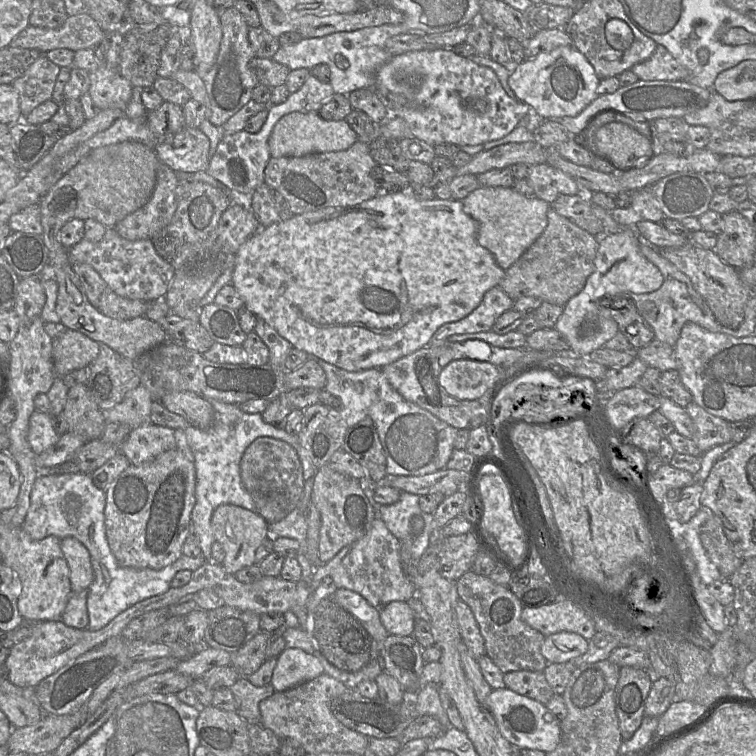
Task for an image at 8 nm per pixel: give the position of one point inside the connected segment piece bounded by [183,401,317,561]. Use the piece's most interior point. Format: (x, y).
(217, 451)

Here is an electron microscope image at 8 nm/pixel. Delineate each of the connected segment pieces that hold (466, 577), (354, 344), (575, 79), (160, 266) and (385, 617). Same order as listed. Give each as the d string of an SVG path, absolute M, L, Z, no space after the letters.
M469 570L455 582L458 598L466 603L478 624L486 655L503 672L529 670L543 672L548 662L541 653L545 636L521 618L523 605L508 585L494 583L488 576Z
M404 190L380 192L374 198L354 206L330 207L294 215L287 221L259 229L235 254L232 285L242 297L244 307L264 319L294 348L350 372L381 369L425 347L443 324L459 321L469 315L480 304L484 294L498 286L503 279L505 270L497 264L493 254L477 242L477 231L477 222L464 212L459 200L418 200Z
M573 45L561 46L519 63L508 79L516 99L529 105L542 119L574 117L598 95L600 79L586 57Z
M107 227L99 242L83 238L68 250L72 265L84 263L92 266L106 283L108 289L117 295L144 302L164 299L174 277L175 269L156 252L150 239L130 241L122 238L113 227Z
M392 601L379 609L380 620L388 634L412 636L415 615L405 601Z

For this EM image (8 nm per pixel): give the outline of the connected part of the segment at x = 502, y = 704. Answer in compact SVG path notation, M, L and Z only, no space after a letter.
M505 687L490 692L486 699L486 708L492 714L501 735L516 749L548 753L558 746L561 721L555 718L545 704Z

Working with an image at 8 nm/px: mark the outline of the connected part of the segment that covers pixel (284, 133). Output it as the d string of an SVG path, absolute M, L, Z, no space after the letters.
M291 112L281 117L275 124L268 145L273 158L300 157L314 153L346 150L357 140L357 133L345 119L328 121L324 120L319 112Z

